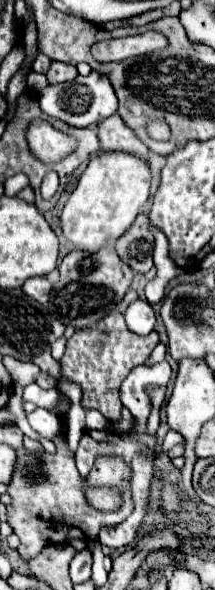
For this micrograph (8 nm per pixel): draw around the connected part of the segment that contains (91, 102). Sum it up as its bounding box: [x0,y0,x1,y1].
[40,70,118,126]

